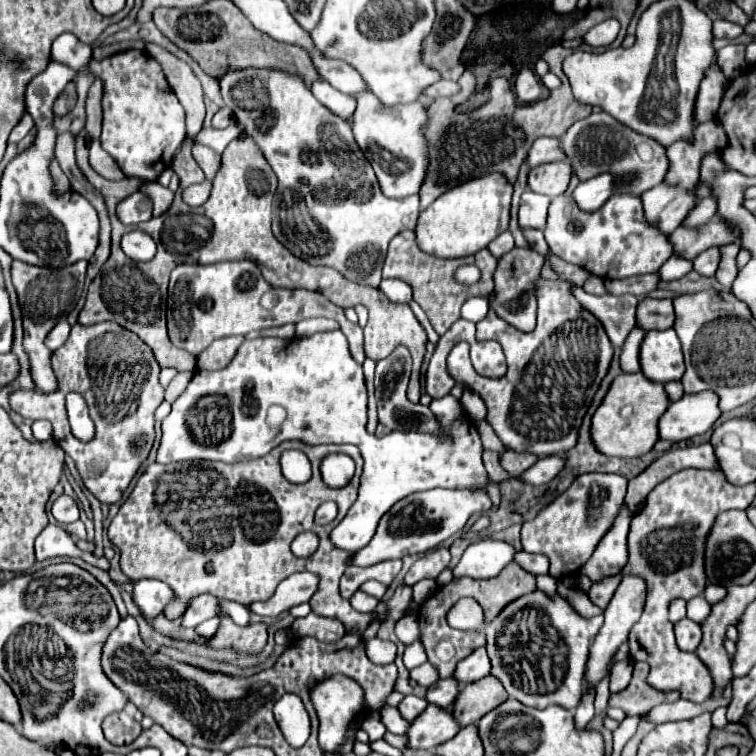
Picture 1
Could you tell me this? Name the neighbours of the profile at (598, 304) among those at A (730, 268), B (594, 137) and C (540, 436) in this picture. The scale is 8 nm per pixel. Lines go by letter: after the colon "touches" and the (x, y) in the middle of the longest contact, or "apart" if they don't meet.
A: apart
B: apart
C: touches (594, 315)

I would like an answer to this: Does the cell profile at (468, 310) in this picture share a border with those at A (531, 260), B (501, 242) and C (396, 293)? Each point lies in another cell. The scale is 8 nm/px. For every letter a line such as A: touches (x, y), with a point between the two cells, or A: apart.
A: touches (493, 274)
B: touches (491, 253)
C: touches (401, 280)

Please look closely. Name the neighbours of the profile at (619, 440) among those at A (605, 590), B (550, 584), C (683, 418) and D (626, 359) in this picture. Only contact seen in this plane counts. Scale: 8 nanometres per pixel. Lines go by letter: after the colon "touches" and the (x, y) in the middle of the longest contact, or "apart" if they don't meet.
A: apart
B: apart
C: touches (659, 419)
D: touches (631, 372)

